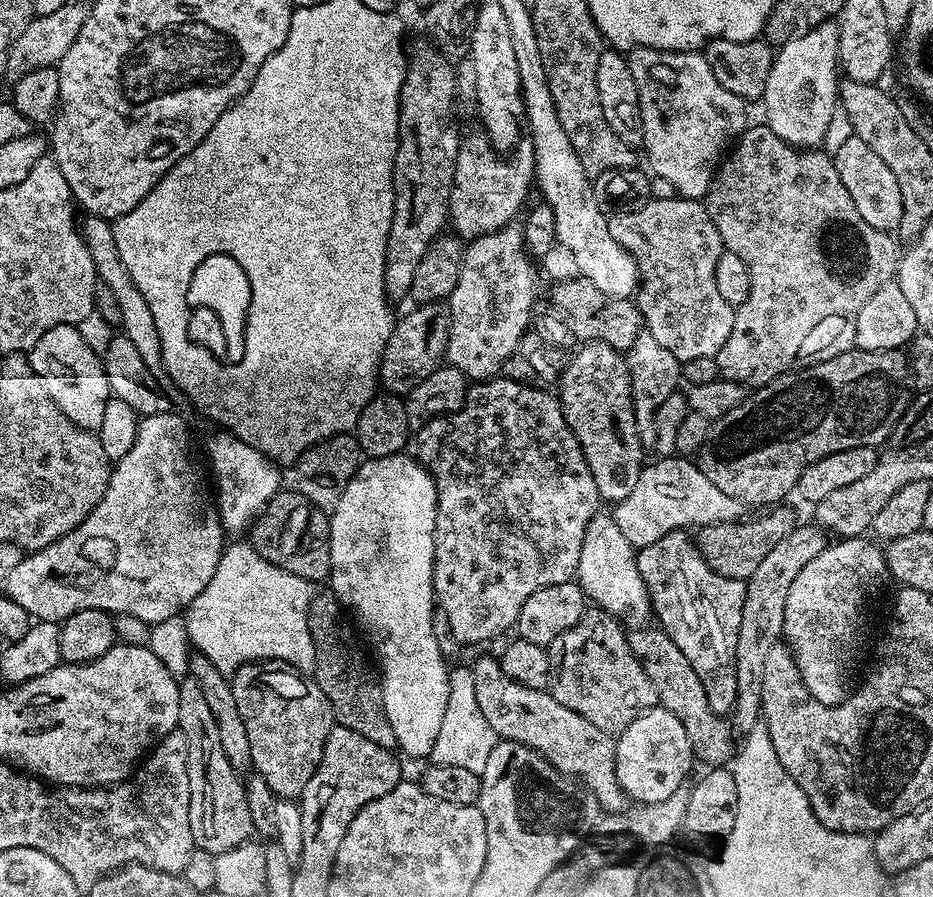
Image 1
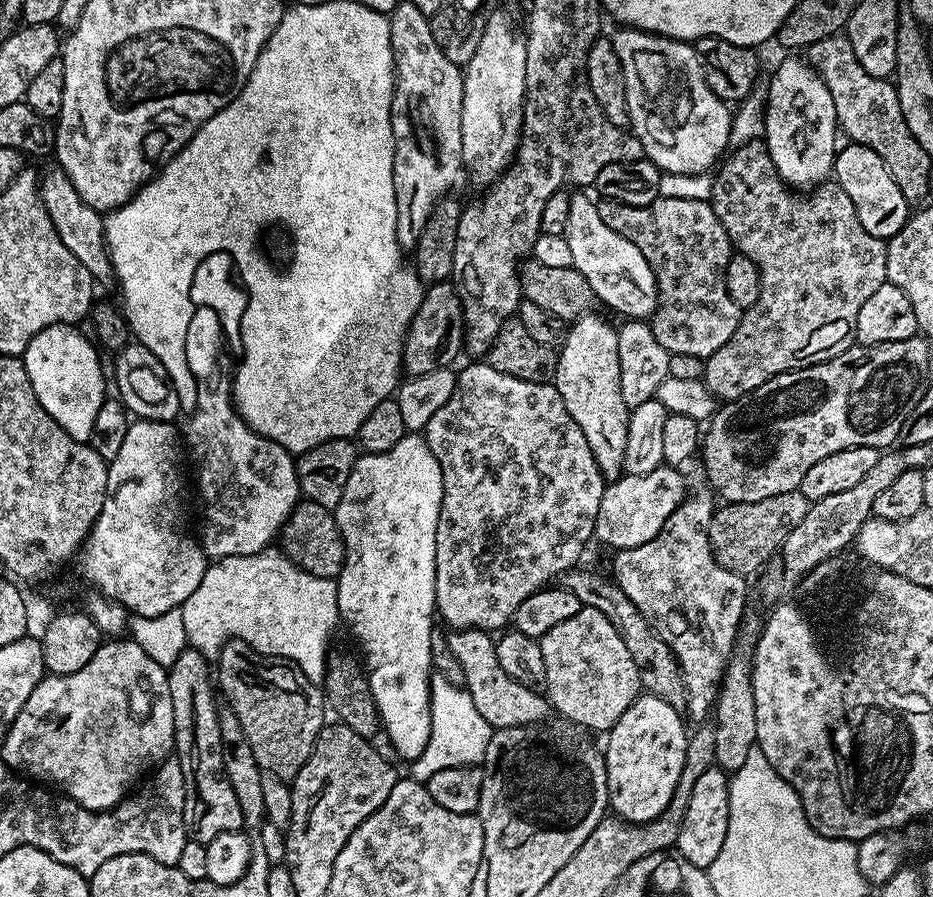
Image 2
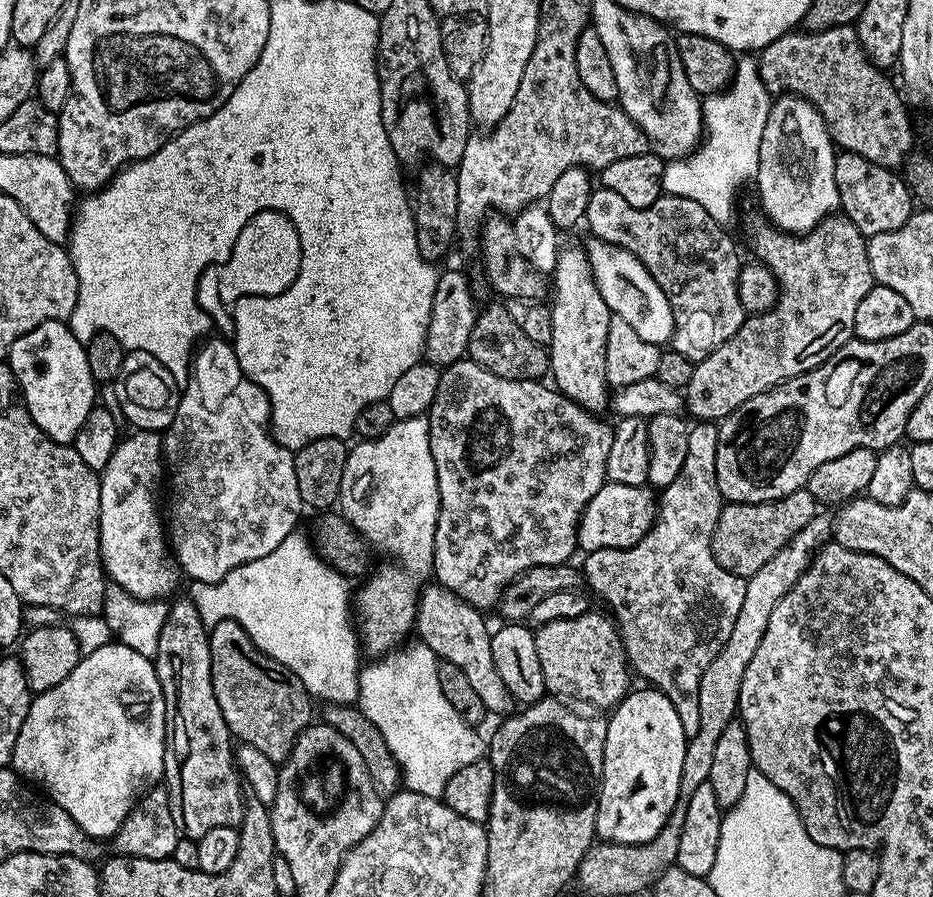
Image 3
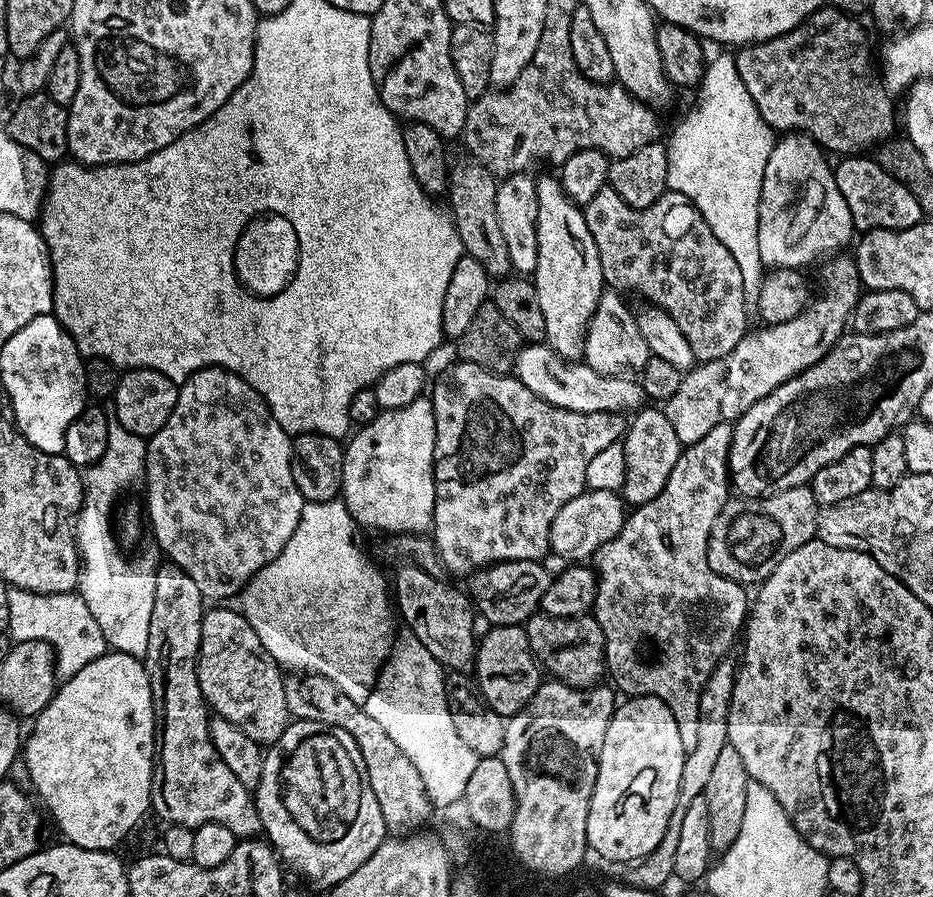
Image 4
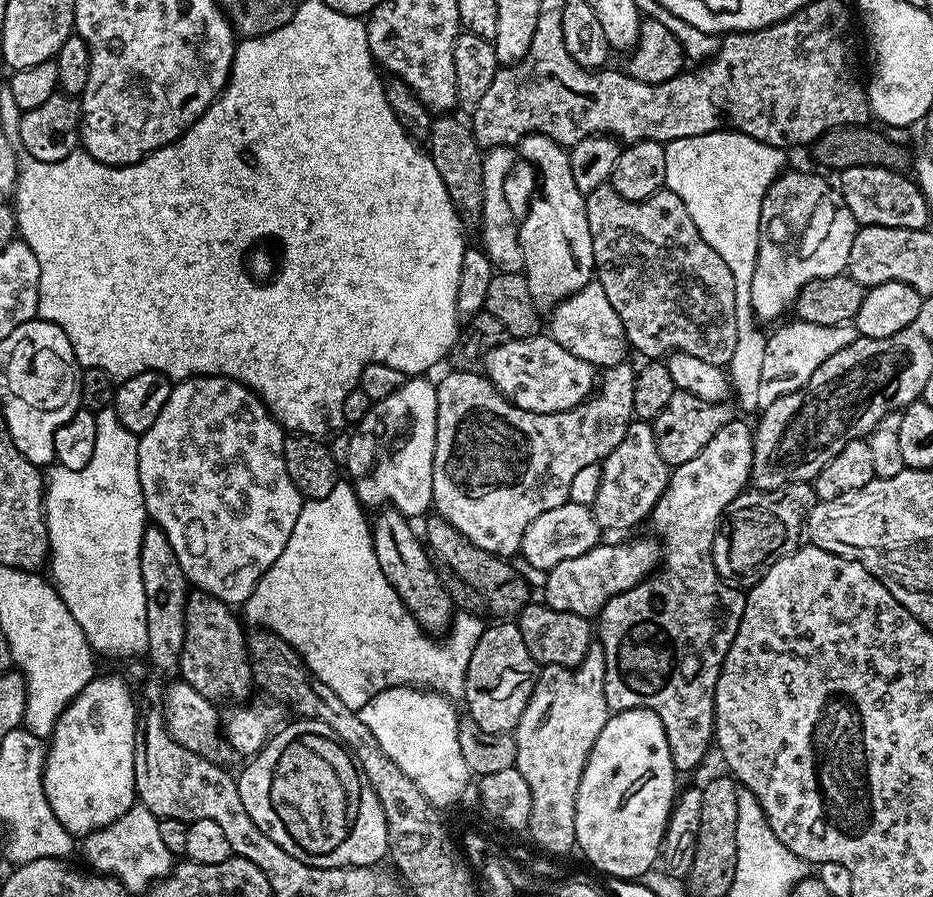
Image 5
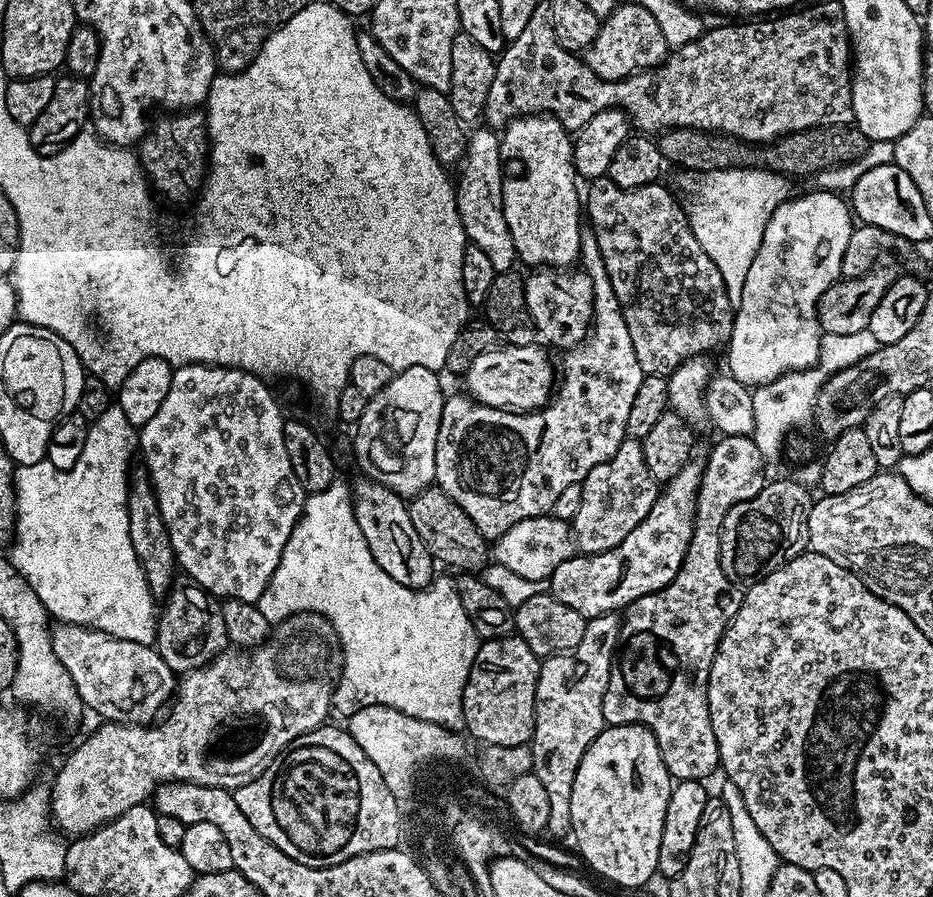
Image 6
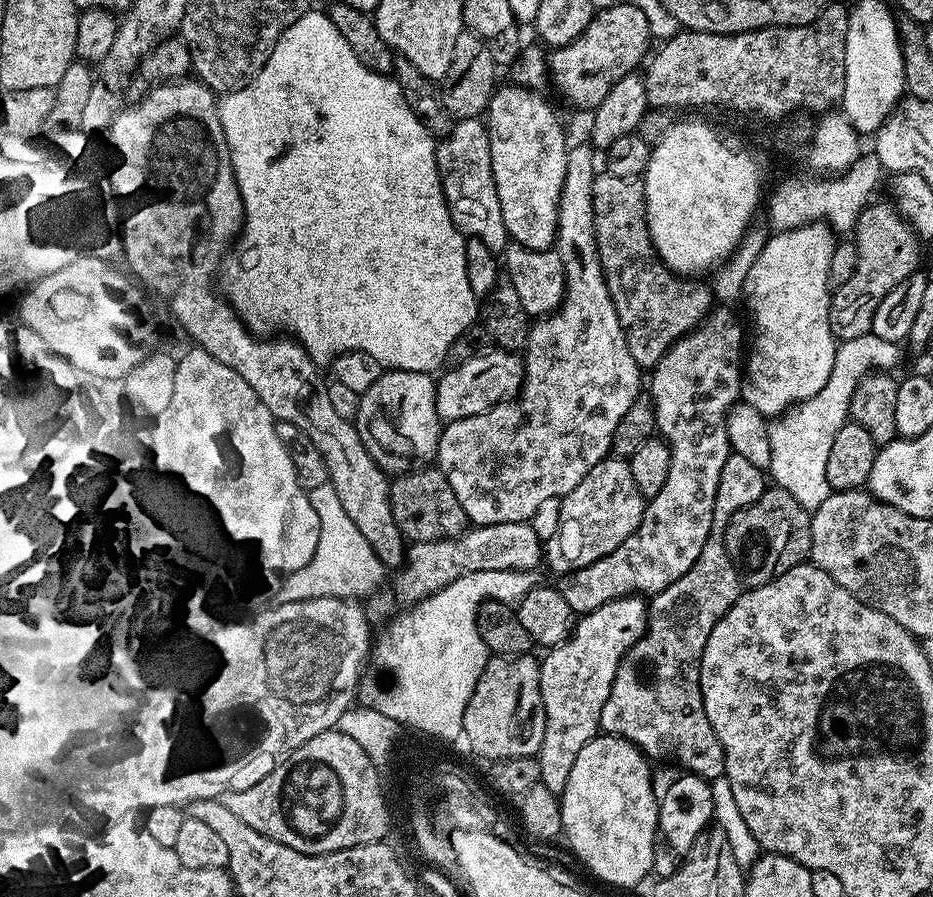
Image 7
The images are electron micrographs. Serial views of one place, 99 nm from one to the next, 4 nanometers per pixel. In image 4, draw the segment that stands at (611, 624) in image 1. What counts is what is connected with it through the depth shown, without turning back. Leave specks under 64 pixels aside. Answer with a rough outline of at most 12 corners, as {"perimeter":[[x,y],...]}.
{"perimeter":[[535,614],[526,631],[549,677],[601,683],[604,635],[585,614]]}

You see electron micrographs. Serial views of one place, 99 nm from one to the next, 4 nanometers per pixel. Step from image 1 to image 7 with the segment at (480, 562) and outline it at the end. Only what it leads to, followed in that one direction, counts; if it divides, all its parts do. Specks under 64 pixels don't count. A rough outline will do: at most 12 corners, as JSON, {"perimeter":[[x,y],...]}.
{"perimeter":[[573,143],[560,307],[518,395],[434,457],[473,525],[531,521],[612,452],[642,395]]}

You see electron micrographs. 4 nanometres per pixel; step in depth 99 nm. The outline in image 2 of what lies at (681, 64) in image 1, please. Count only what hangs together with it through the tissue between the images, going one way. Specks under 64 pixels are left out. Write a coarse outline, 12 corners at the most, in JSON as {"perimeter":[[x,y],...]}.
{"perimeter":[[610,39],[630,128],[661,173],[705,175],[734,112],[691,43]]}

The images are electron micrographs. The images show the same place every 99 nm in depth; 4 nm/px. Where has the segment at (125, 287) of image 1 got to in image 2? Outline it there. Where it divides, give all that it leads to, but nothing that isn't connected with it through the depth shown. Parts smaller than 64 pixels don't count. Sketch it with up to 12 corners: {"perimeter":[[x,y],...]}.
{"perimeter":[[42,176],[40,201],[62,246],[93,281],[114,273],[104,216],[70,178]]}

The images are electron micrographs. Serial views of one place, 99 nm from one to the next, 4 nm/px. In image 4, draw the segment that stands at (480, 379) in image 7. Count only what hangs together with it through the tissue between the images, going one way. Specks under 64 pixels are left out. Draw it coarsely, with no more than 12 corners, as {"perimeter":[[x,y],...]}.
{"perimeter":[[547,343],[521,347],[514,375],[575,412],[628,414],[635,379],[598,374]]}

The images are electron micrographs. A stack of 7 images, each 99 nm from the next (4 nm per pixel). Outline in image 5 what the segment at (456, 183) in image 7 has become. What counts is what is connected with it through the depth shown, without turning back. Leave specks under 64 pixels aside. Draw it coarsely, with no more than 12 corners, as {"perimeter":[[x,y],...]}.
{"perimeter":[[515,147],[484,152],[479,243],[496,272],[523,272],[508,179]]}

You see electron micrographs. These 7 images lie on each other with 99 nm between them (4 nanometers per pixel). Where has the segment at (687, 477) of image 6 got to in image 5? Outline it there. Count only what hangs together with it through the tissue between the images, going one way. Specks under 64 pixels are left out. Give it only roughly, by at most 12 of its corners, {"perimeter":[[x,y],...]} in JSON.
{"perimeter":[[601,542],[547,569],[543,603],[599,617],[661,567],[661,545]]}

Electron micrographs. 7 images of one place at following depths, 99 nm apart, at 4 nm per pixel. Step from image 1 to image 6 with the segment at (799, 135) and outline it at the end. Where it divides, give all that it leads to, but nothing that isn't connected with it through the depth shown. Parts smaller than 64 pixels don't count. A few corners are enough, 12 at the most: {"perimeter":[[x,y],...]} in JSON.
{"perimeter":[[811,191],[770,214],[726,345],[759,386],[819,358],[816,307],[854,216]]}

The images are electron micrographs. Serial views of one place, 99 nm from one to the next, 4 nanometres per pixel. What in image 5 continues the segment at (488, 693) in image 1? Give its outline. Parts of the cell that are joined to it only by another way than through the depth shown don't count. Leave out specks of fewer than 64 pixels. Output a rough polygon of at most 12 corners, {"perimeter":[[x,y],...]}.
{"perimeter":[[379,509],[378,566],[425,632],[454,619],[409,517]]}

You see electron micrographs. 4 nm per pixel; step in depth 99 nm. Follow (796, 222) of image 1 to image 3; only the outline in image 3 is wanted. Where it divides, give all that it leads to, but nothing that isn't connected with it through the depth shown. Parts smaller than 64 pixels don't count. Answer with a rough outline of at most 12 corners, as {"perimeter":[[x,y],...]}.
{"perimeter":[[843,214],[803,234],[746,217],[780,284],[695,361],[686,412],[719,422],[853,339],[874,283]]}

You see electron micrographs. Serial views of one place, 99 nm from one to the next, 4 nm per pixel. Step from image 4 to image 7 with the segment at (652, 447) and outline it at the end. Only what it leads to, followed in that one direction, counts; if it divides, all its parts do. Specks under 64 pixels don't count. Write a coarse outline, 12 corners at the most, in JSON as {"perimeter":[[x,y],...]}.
{"perimeter":[[608,456],[560,501],[546,564],[606,558],[642,522],[627,459]]}

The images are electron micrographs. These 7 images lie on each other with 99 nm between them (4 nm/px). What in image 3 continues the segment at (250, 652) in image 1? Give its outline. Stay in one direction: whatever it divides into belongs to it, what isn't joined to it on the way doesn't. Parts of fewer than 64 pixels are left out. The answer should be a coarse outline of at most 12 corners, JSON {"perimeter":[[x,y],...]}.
{"perimeter":[[302,532],[218,582],[206,626],[238,622],[309,696],[355,705],[349,581]]}

